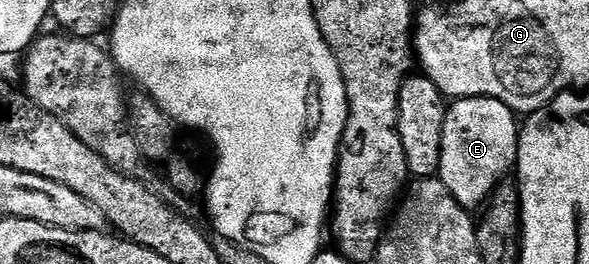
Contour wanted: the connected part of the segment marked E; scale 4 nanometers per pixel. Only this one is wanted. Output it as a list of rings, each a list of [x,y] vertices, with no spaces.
[[[469,96],[466,100],[454,100],[447,107],[438,176],[460,206],[481,209],[495,186],[507,179],[506,171],[515,167],[518,158],[519,131],[519,117],[496,98]]]

